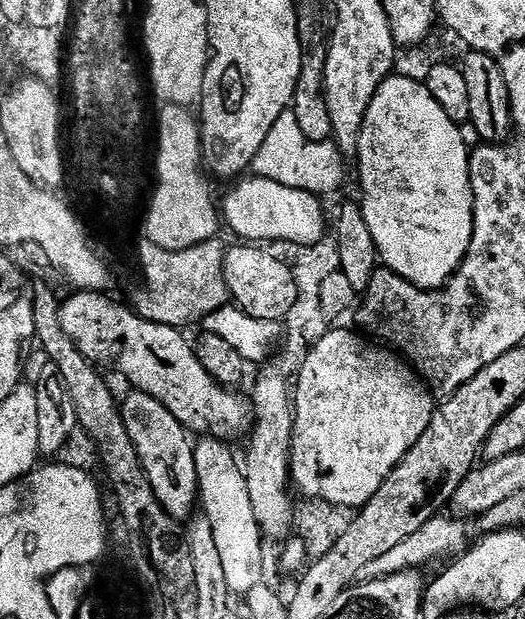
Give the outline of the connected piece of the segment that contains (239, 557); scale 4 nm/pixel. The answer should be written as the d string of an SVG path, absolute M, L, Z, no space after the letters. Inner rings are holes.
M210 435L194 442L199 501L201 513L213 526L213 539L225 571L228 594L245 595L262 582L261 549L265 534L259 528L257 515L253 515L253 503L249 500L249 483L245 483L243 466L226 440Z

